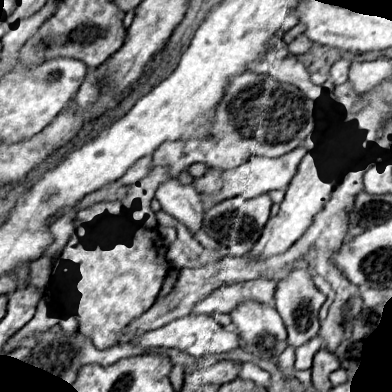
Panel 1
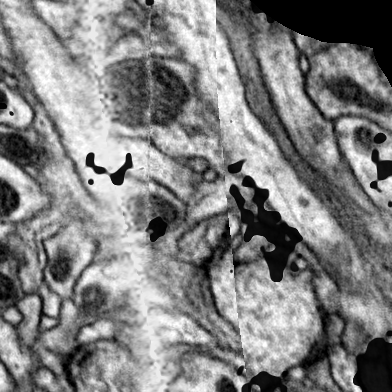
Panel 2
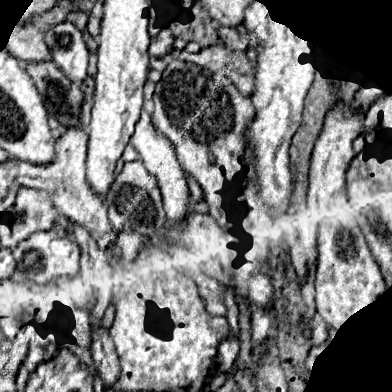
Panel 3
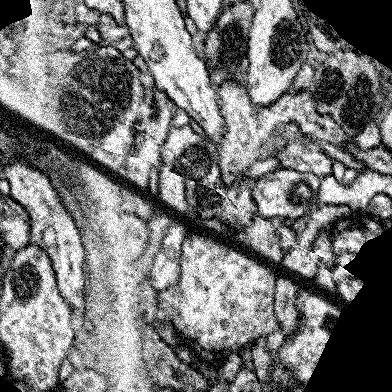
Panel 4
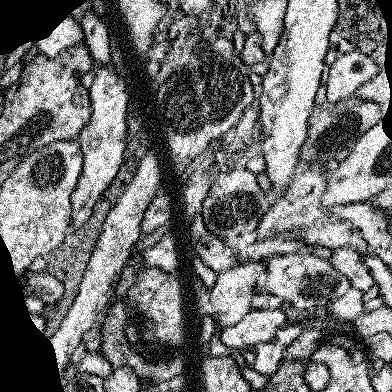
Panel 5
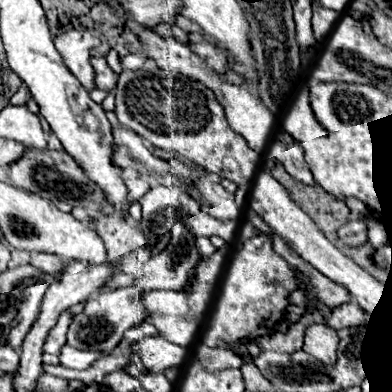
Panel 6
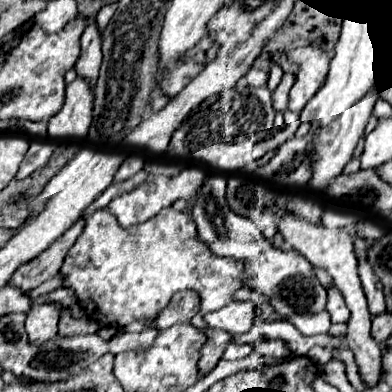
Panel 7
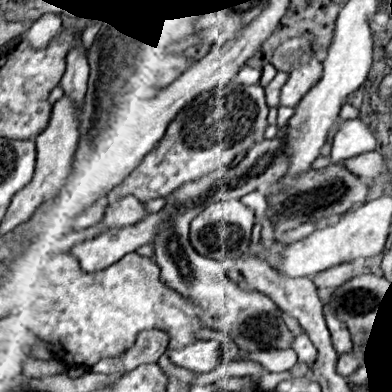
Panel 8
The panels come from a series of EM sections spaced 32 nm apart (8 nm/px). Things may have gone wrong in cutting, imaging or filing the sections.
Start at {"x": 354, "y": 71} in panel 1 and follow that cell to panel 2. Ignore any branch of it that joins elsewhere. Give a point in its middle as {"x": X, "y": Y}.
{"x": 59, "y": 16}

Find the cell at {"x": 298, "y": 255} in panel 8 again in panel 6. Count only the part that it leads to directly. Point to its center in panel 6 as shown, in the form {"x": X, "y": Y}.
{"x": 29, "y": 222}

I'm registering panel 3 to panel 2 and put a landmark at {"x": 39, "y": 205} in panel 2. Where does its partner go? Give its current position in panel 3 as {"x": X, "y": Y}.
{"x": 37, "y": 153}

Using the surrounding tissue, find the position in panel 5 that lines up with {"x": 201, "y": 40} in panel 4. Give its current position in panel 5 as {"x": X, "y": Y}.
{"x": 321, "y": 109}

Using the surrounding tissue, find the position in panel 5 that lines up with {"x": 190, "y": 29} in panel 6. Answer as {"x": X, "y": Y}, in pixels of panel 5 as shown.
{"x": 159, "y": 30}

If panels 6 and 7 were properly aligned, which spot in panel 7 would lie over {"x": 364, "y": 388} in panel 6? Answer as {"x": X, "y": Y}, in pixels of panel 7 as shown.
{"x": 0, "y": 372}

